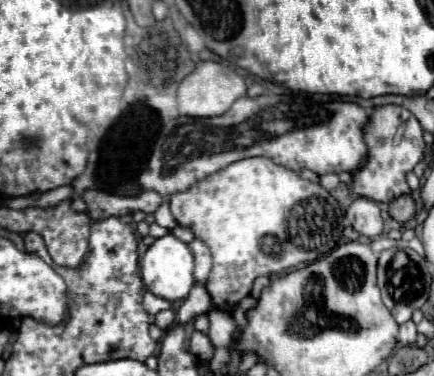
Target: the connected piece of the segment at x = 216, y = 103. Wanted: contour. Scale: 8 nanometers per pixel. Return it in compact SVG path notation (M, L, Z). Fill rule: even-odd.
M205 61L205 63L199 63L197 69L181 81L177 89L179 113L189 117L217 117L225 113L237 99L245 97L245 93L247 93L247 85L239 73L231 71L225 63Z

